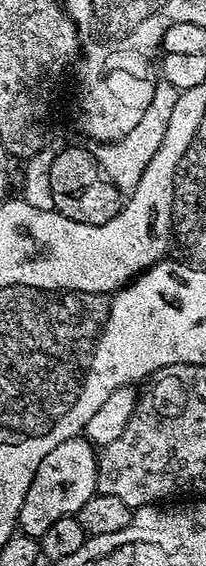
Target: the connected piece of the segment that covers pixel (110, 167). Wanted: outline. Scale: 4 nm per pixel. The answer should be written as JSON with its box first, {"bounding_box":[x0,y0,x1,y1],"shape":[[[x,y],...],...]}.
{"bounding_box":[96,80,180,192],"shape":[[[163,80],[157,82],[153,83],[152,93],[140,116],[140,124],[136,124],[136,128],[132,128],[132,132],[128,132],[126,138],[121,138],[119,142],[103,142],[96,150],[101,173],[114,183],[116,189],[123,192],[134,190],[136,184],[140,184],[144,168],[148,168],[152,156],[156,156],[156,148],[160,148],[164,140],[164,132],[168,132],[168,120],[172,120],[172,108],[176,108],[180,91],[172,83]]]}

